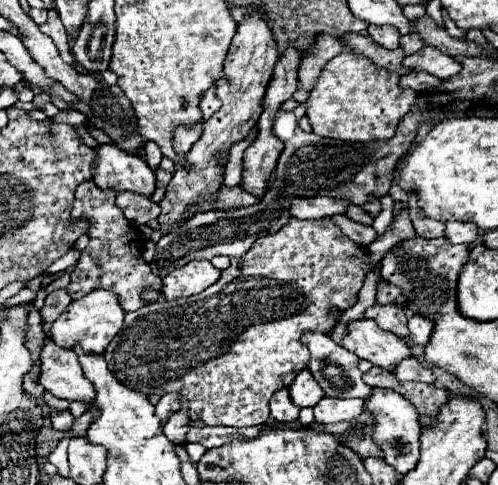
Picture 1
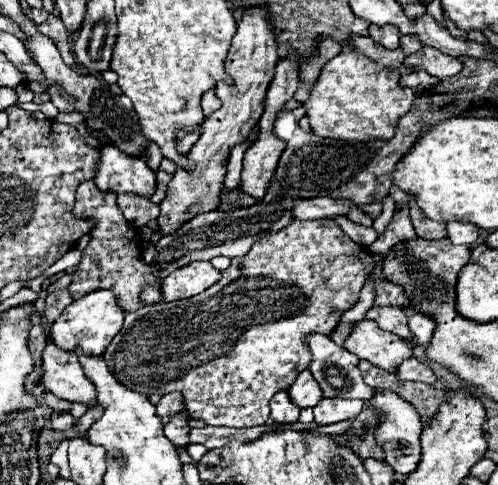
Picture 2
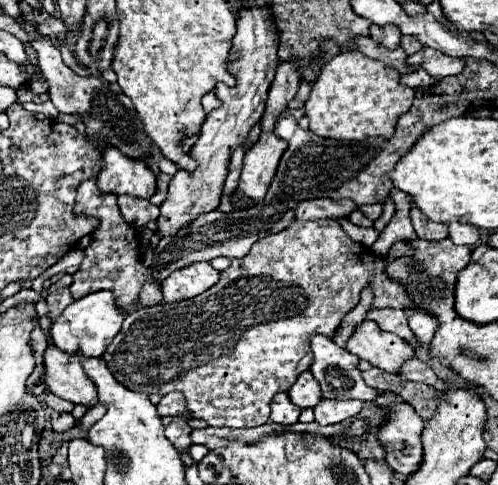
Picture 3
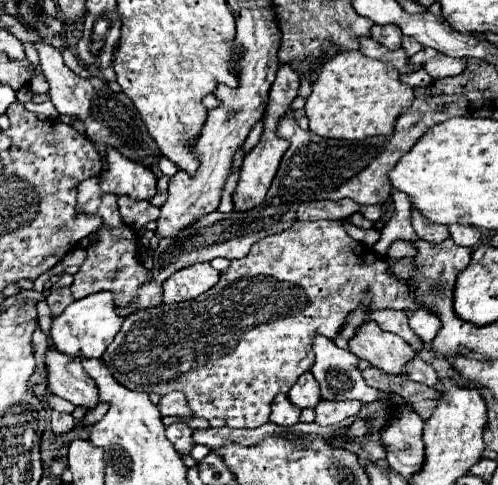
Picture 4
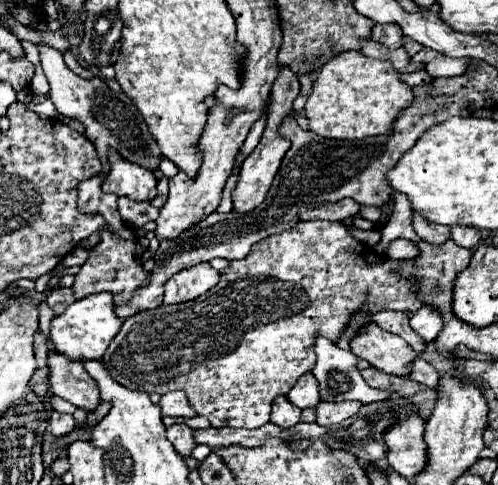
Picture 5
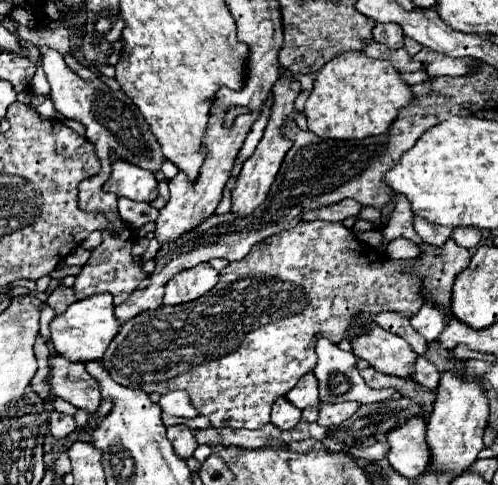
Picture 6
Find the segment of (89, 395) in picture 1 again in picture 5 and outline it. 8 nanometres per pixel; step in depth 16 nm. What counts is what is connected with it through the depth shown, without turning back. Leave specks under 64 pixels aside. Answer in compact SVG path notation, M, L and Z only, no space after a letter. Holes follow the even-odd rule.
M48 354L50 366L50 392L74 404L76 408L84 408L86 412L94 412L100 404L100 390L96 380L84 370L82 362L64 360L62 354Z

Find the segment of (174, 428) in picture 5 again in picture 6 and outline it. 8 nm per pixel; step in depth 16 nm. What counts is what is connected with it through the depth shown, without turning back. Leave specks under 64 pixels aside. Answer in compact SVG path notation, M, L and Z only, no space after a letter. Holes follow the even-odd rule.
M186 424L170 426L170 428L168 428L168 440L172 442L174 452L176 452L182 460L192 458L194 450L198 448L198 442L196 442L196 438L194 438L194 432L192 432Z

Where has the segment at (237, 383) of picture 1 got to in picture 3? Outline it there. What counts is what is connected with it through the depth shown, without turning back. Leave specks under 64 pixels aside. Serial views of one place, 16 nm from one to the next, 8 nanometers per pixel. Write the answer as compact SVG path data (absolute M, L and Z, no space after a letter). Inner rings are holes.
M296 220L290 228L278 232L278 234L270 234L262 240L258 240L252 250L238 260L232 260L230 268L226 268L224 272L220 272L220 280L218 284L214 284L214 288L206 290L204 294L190 298L190 300L182 300L182 302L172 302L172 304L156 304L150 308L138 308L136 312L130 312L124 318L122 330L116 334L116 338L112 340L112 344L106 348L104 352L104 362L108 366L108 370L112 372L112 376L124 384L130 390L136 392L144 392L144 394L168 394L174 390L184 392L188 408L192 410L194 418L204 418L210 426L230 426L230 428L254 428L254 426L262 426L268 422L270 416L270 402L278 392L288 392L292 388L292 384L296 382L296 378L310 370L312 366L312 348L310 348L310 338L314 334L324 334L328 338L332 338L336 334L336 330L340 328L342 318L346 316L346 312L350 312L352 308L356 308L356 304L360 302L360 292L370 286L372 288L372 308L400 308L400 310L414 310L416 304L412 304L412 298L408 296L408 292L404 292L402 284L396 284L396 280L392 280L390 276L384 276L384 258L376 258L372 254L372 250L364 244L354 242L336 220L314 220L314 222L300 222Z

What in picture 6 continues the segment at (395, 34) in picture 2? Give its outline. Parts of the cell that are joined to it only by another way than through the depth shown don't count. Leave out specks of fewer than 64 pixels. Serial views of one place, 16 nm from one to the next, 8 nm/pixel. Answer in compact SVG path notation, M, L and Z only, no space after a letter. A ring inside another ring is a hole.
M388 22L388 24L376 24L374 28L374 40L388 44L390 48L402 48L404 46L404 34L400 24Z

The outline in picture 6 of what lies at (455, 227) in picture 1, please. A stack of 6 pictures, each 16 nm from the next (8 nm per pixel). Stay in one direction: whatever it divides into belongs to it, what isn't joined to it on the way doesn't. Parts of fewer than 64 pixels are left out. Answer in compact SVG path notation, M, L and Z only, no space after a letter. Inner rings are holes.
M454 228L452 238L454 238L454 242L456 242L458 246L472 250L472 248L480 242L482 232L478 232L478 228Z

